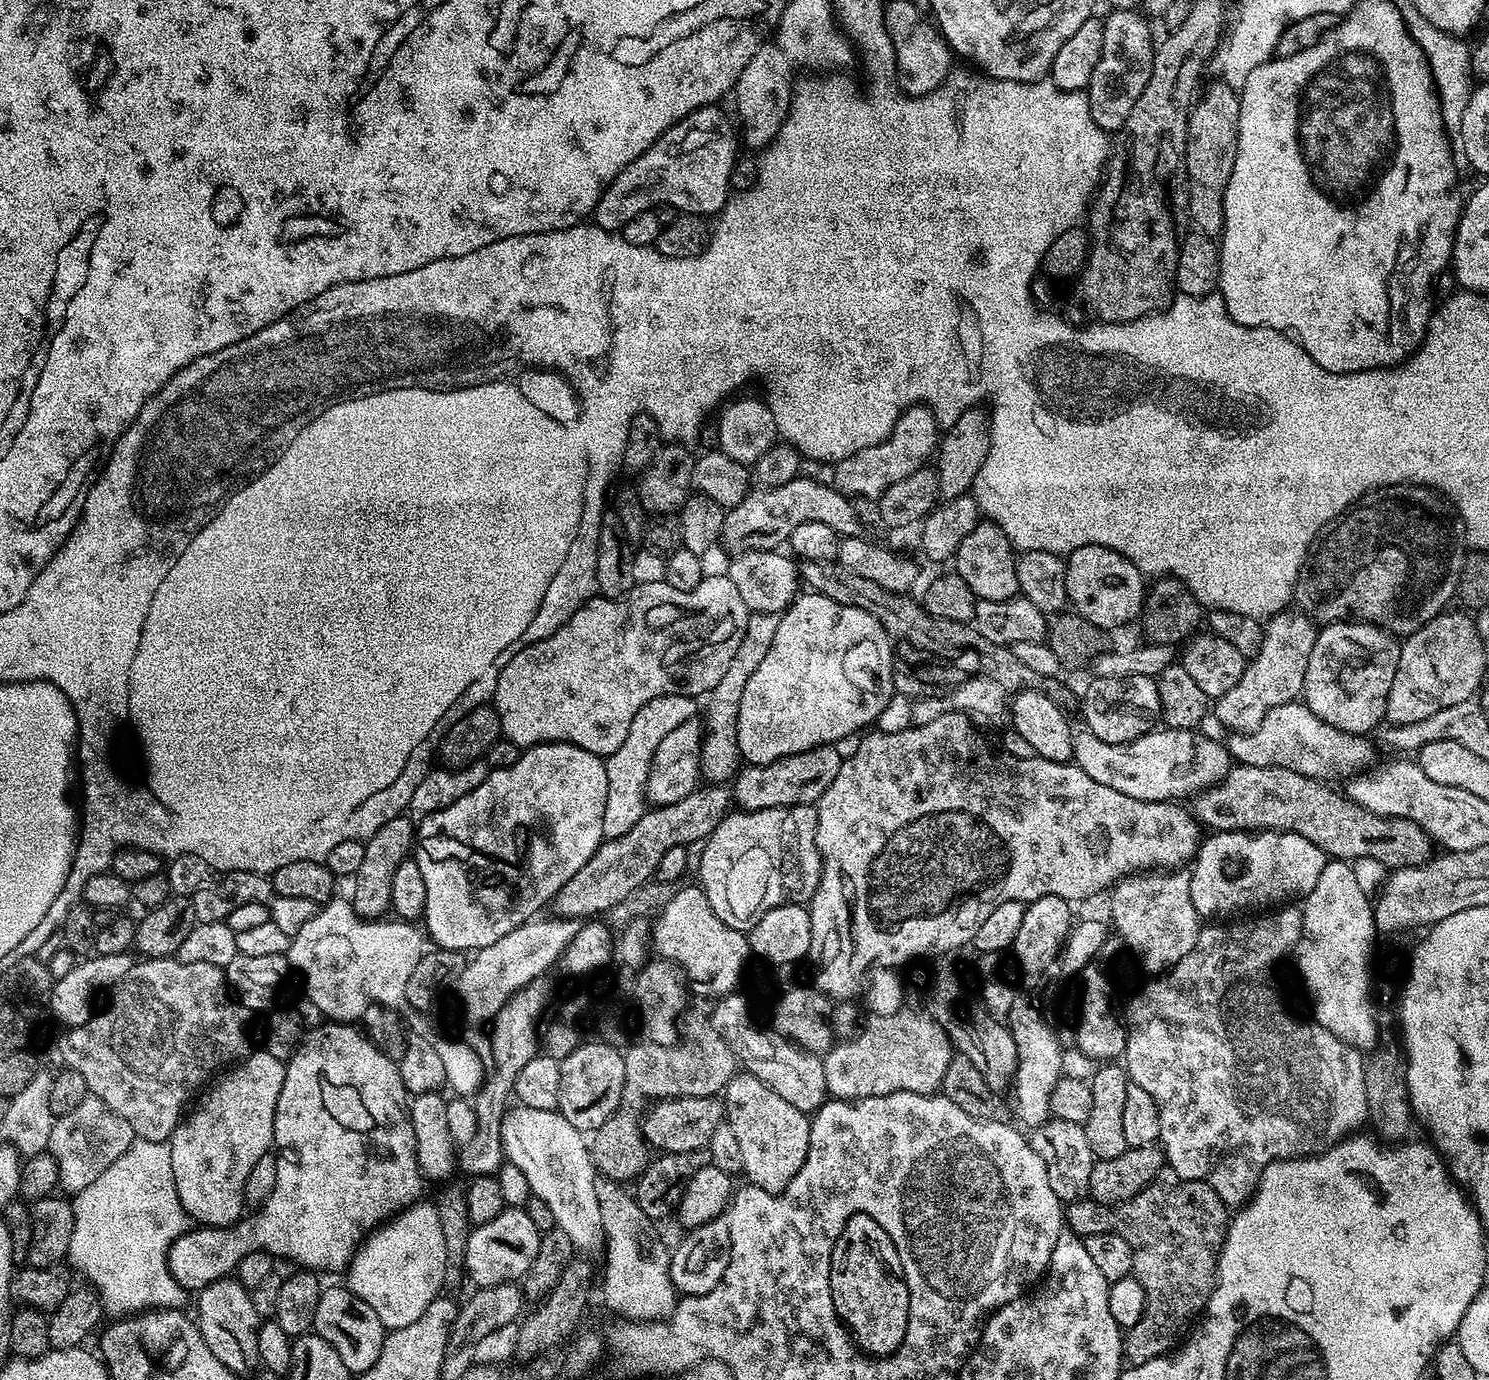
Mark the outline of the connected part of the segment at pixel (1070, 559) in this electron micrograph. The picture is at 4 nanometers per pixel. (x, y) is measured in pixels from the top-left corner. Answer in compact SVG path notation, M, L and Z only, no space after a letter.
M1078 546L1066 557L1066 594L1077 616L1105 630L1120 628L1144 610L1146 580L1125 556L1106 546Z

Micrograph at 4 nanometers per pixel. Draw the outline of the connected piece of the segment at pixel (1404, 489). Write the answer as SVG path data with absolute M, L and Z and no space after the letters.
M1389 484L1375 492L1360 497L1355 505L1349 507L1347 512L1341 512L1328 523L1316 535L1316 541L1308 548L1308 557L1300 568L1296 579L1296 590L1294 593L1294 604L1299 611L1308 616L1317 625L1335 624L1337 622L1359 622L1361 624L1377 624L1380 628L1386 629L1397 638L1406 638L1411 632L1417 632L1426 622L1449 607L1448 604L1457 595L1456 587L1462 574L1462 566L1466 555L1466 541L1464 539L1464 522L1461 520L1455 507L1440 493L1425 488L1422 484Z

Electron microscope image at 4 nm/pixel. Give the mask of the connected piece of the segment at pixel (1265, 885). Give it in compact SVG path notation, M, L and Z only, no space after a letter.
M1217 832L1203 841L1190 864L1190 902L1201 918L1228 918L1231 912L1248 914L1253 910L1272 910L1289 902L1303 901L1318 886L1318 877L1328 865L1324 855L1314 842L1302 838L1302 834L1289 832Z

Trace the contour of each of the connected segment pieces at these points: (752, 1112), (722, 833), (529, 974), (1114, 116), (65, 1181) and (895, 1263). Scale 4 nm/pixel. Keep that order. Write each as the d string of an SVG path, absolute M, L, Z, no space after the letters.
M740 1070L728 1081L722 1093L726 1122L734 1130L738 1138L738 1146L742 1153L742 1172L748 1175L747 1183L753 1188L761 1188L767 1192L782 1191L798 1174L800 1167L806 1162L806 1154L810 1146L810 1120L798 1106L790 1106L783 1098L778 1098L770 1086L766 1086L754 1074Z
M795 804L789 808L767 808L766 810L729 811L722 822L703 841L700 852L699 887L722 918L726 926L742 933L749 933L752 927L774 906L783 904L804 904L811 901L820 881L820 855L816 845L816 810L811 804Z
M533 918L527 924L518 926L506 934L506 938L498 938L494 946L475 949L474 955L467 961L465 969L454 985L454 991L460 995L460 1004L464 1007L463 1039L477 1052L483 1062L491 1061L491 1039L480 1027L493 1021L503 1004L520 988L530 981L545 975L551 964L560 960L568 944L574 938L578 924L575 920L551 918L540 920Z
M1112 10L1107 14L1109 16L1103 17L1102 58L1098 58L1094 74L1090 74L1086 95L1094 122L1098 122L1104 132L1115 134L1126 122L1126 118L1130 118L1134 102L1138 102L1142 90L1146 90L1146 82L1150 82L1154 39L1147 22L1143 20L1145 17L1139 11Z
M86 1095L74 1110L52 1121L48 1151L58 1162L59 1187L65 1188L63 1191L68 1194L81 1192L102 1174L102 1170L114 1166L114 1162L130 1150L133 1139L134 1133L126 1118L118 1118L118 1114L98 1097Z
M866 1214L848 1218L842 1237L844 1253L833 1255L830 1290L836 1313L852 1334L857 1348L872 1358L891 1356L906 1338L910 1294L904 1281L898 1250L886 1230Z

